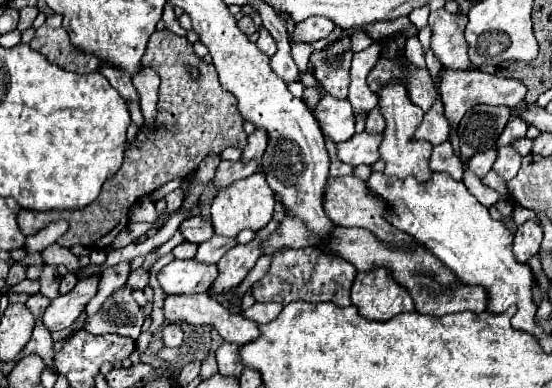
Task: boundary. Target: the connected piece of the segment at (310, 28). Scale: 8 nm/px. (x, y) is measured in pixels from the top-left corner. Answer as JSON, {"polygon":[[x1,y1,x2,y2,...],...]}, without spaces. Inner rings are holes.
{"polygon":[[310,17,310,19,304,19,302,23,296,23,292,39,296,43,312,43,318,39,326,39,334,29,336,29,336,23,330,23,330,19]]}

